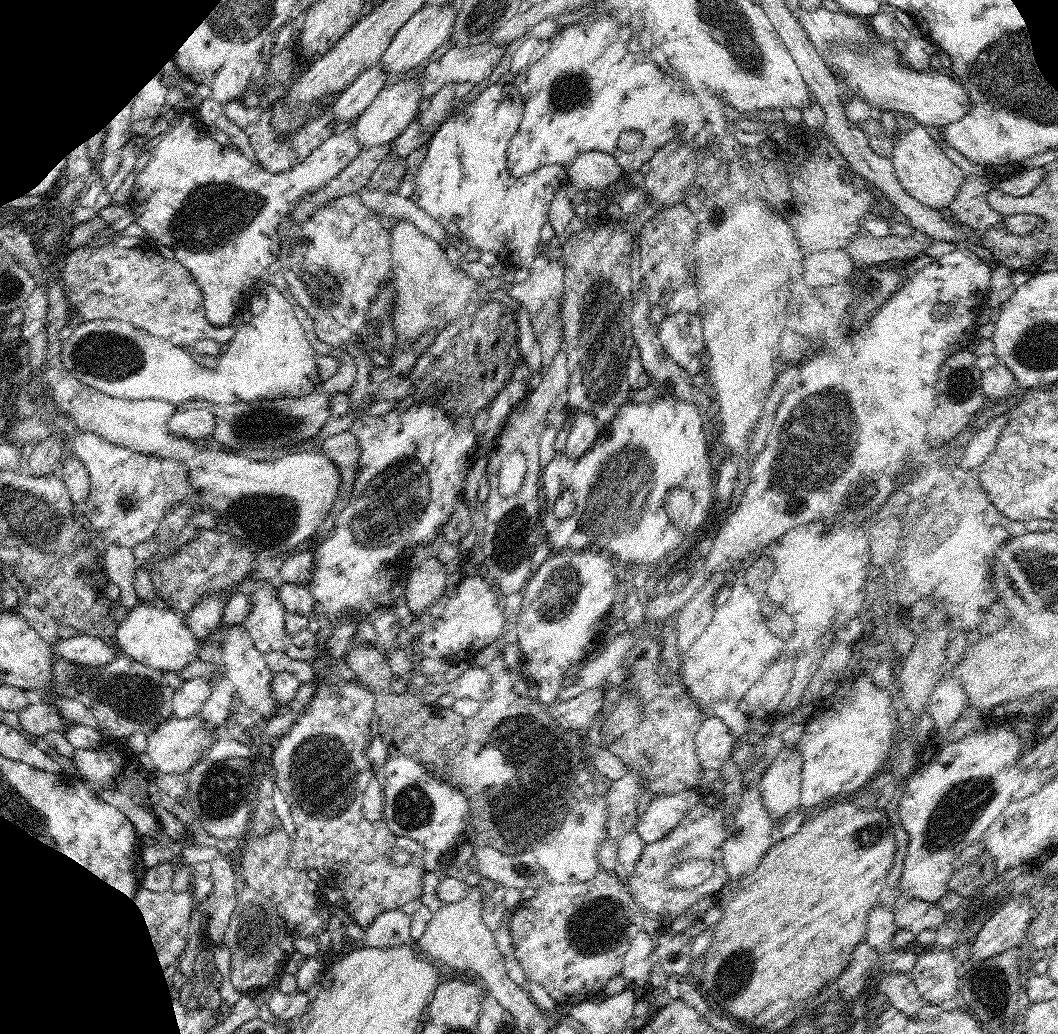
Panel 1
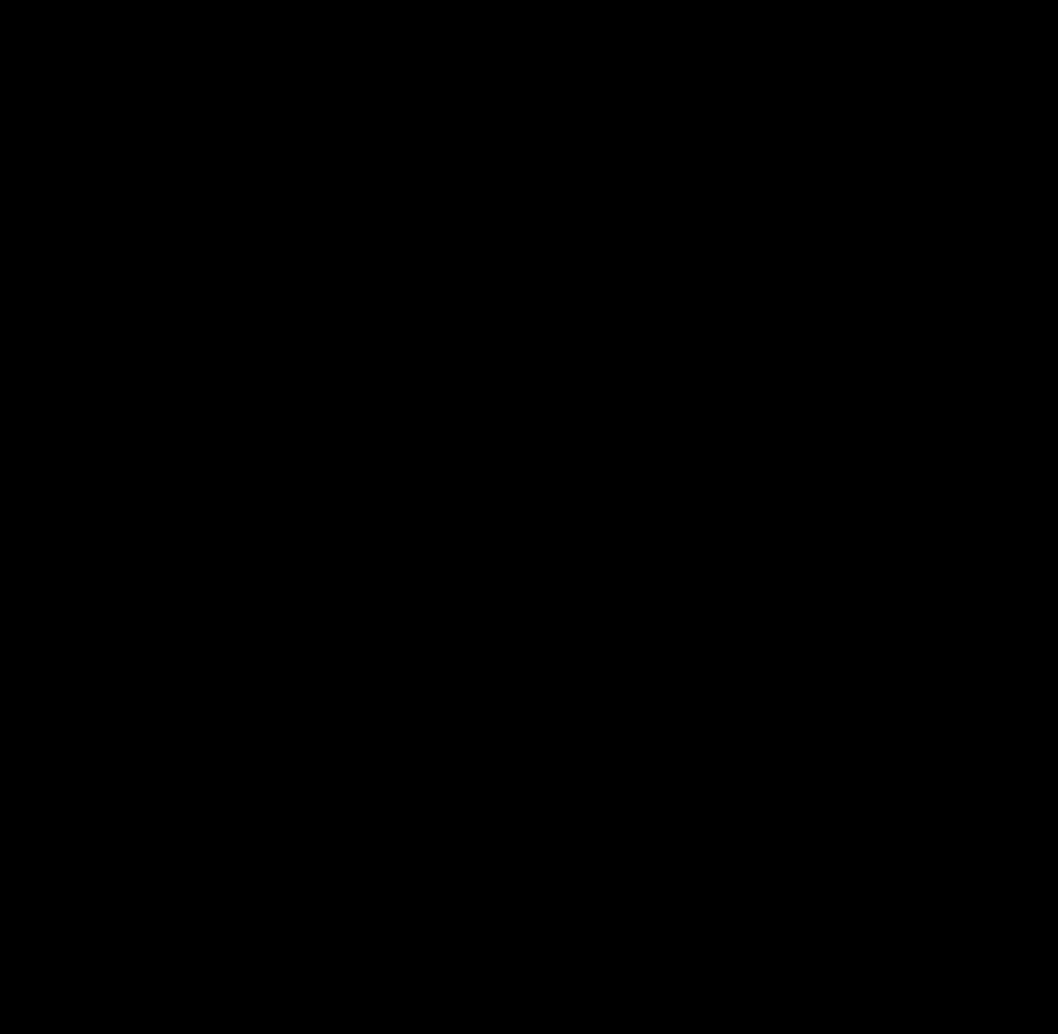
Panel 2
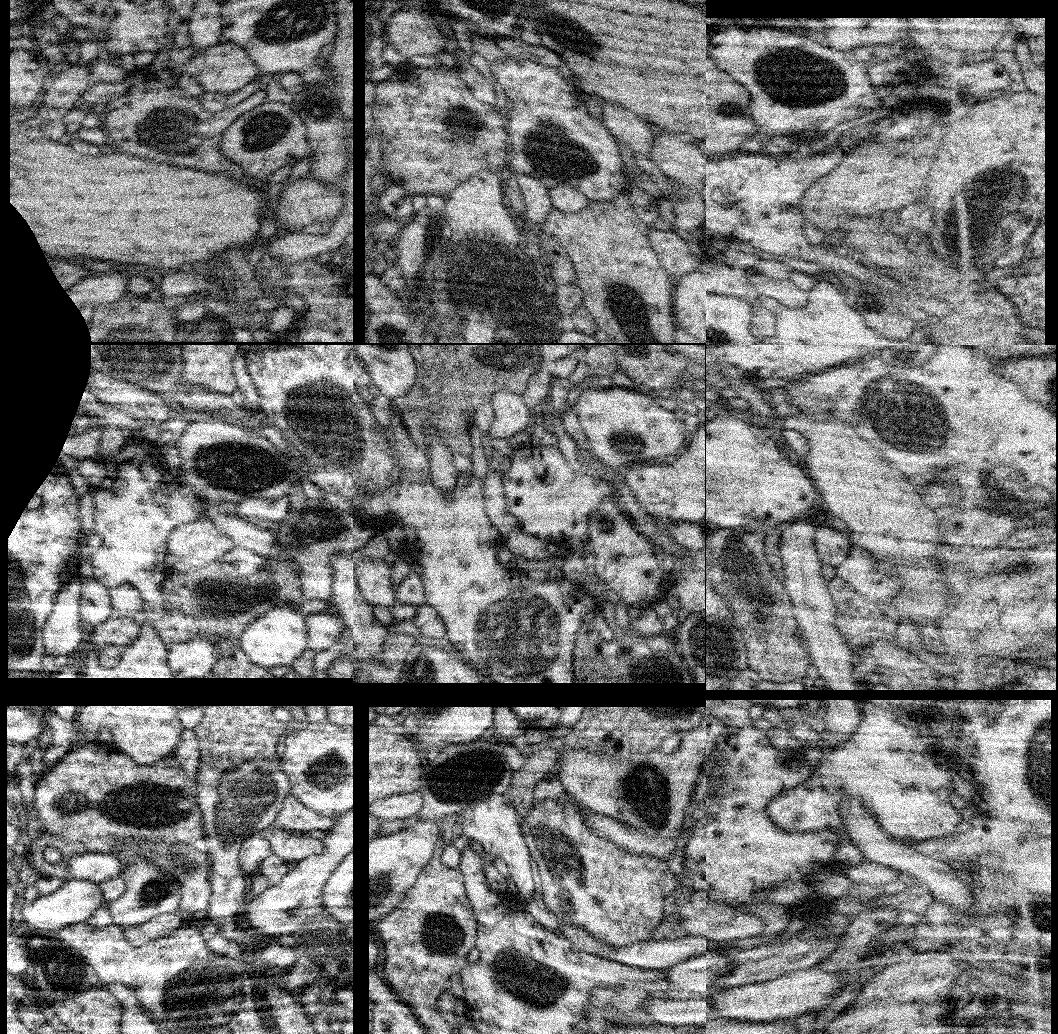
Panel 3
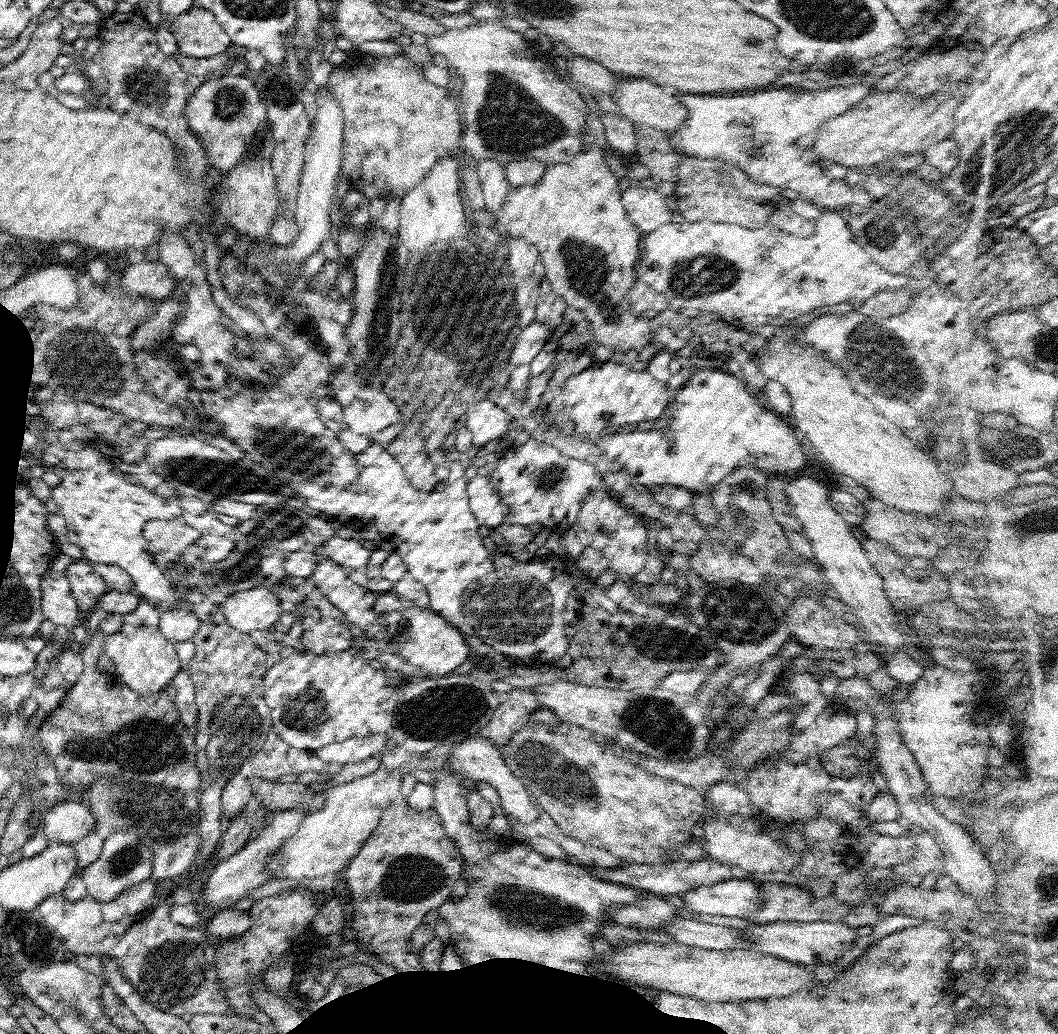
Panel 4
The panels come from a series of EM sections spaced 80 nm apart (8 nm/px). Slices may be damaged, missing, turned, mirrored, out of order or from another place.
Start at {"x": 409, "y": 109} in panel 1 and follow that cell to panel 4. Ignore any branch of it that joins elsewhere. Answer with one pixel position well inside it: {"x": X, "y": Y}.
{"x": 736, "y": 899}

